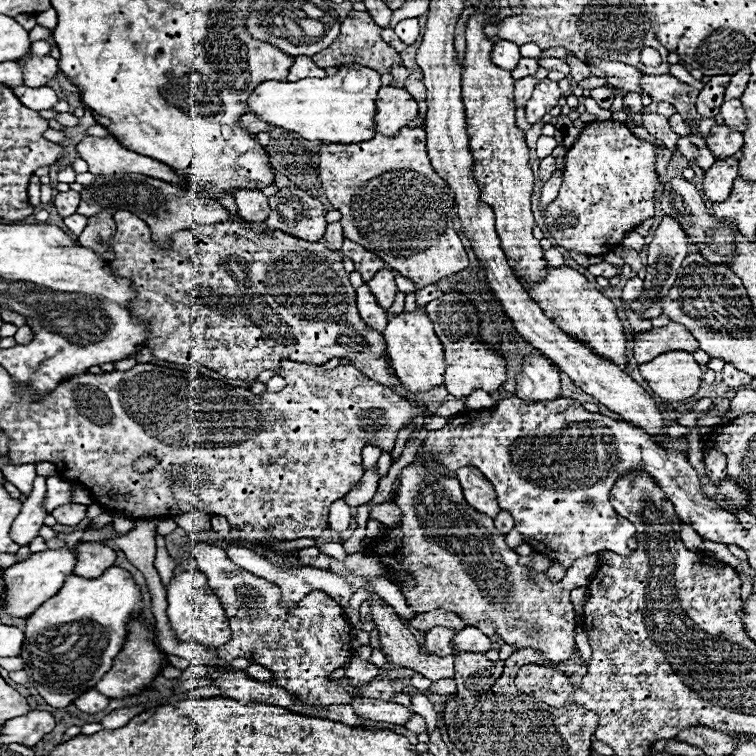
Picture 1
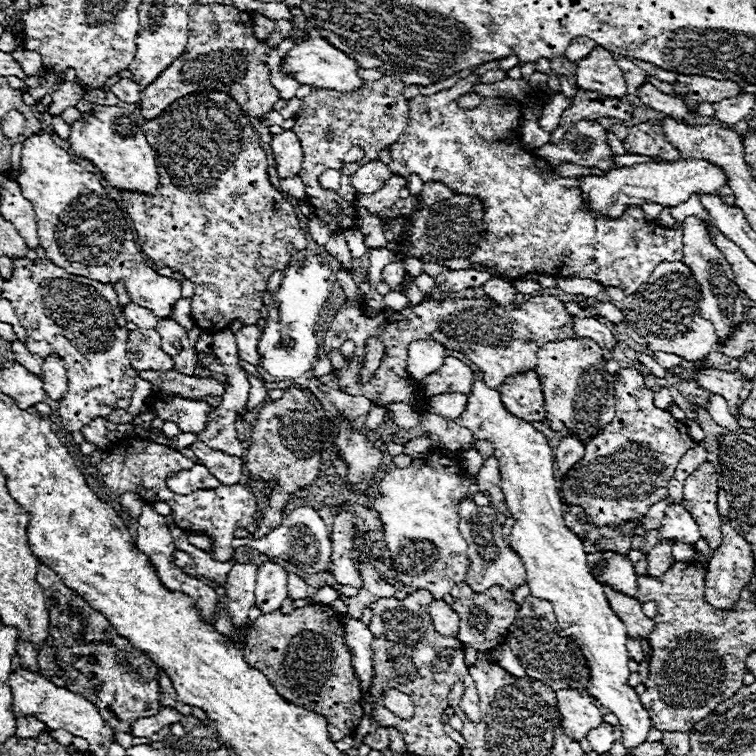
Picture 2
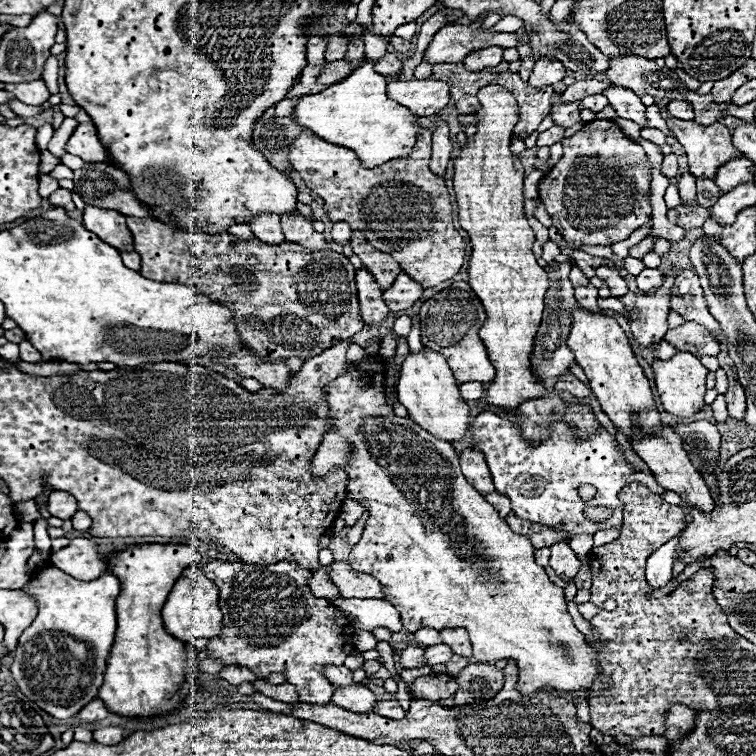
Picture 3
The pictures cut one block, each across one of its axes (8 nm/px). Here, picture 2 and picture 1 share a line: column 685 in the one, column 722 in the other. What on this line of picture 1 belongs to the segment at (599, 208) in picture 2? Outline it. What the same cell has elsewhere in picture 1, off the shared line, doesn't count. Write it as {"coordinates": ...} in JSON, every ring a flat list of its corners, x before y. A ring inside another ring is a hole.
{"coordinates":[[734,158,716,160,716,164,704,172,702,190,712,202,724,202,732,192,736,176,738,176,738,160]]}

